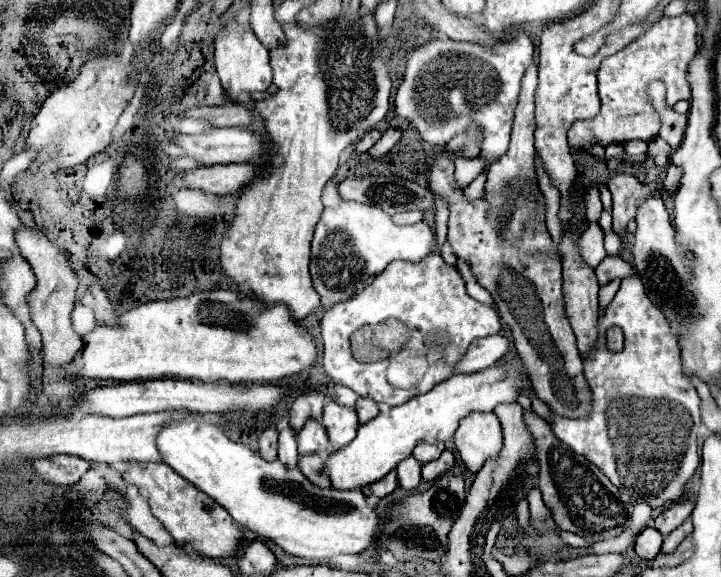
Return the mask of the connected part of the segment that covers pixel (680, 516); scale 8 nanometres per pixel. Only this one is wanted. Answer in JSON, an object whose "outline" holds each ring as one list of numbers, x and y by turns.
{"outline":[[679,502,673,504,671,508,663,510,657,518,655,518,655,530,661,532,661,536,671,534,675,528,679,528,683,524,683,520,687,520,691,516,693,504,691,502]]}

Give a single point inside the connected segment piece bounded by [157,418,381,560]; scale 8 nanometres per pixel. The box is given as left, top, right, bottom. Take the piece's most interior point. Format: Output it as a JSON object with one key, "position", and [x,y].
{"position":[278,503]}

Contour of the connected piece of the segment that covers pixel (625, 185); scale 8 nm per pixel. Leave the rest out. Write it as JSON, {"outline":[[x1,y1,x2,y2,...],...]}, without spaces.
{"outline":[[617,174,609,180,607,188,613,196,613,230,623,240,629,220,635,218,639,204,645,198,649,198,653,187,649,185,649,192,647,192,647,186,641,184,637,178,627,174]]}

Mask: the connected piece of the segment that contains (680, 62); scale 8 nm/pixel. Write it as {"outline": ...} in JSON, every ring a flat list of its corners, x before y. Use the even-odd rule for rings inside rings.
{"outline":[[691,14,675,18,661,18,649,32,637,42,629,44,621,52,605,58,599,68,599,98,601,112,593,120,575,122,569,130,569,146,581,150,587,144,623,144,631,140,653,140,659,134,661,118,647,98,647,86,651,80,661,80,667,88,667,104,691,100,691,90,685,80,687,64,697,54,697,24],[611,120,611,122,609,122]]}

